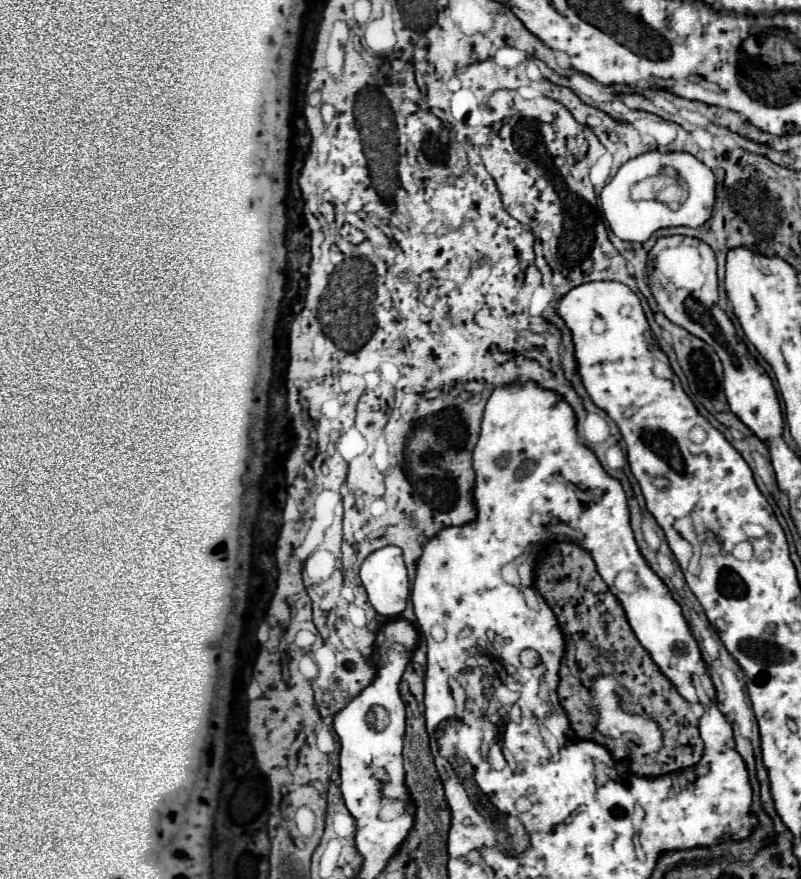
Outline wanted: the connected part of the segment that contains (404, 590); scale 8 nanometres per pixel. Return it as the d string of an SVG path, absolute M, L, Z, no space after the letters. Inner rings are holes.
M382 547L370 553L360 567L360 579L368 593L370 603L374 605L374 609L380 615L398 617L406 609L406 601L410 595L410 581L408 581L408 573L406 573L406 565L404 565L400 547Z

